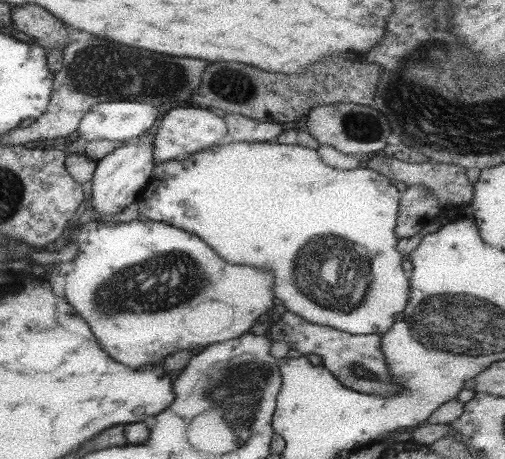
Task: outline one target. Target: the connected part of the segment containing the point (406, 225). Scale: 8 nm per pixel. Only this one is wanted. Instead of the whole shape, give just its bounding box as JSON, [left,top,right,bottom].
[394,185,440,237]

